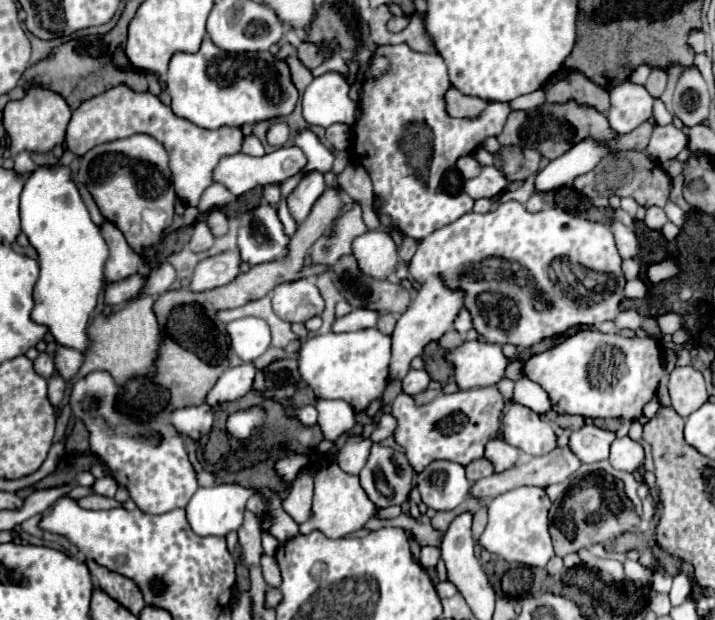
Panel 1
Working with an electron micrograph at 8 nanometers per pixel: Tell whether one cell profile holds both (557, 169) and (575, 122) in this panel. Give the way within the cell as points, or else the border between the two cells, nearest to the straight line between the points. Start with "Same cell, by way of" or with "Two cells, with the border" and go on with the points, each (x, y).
Two cells, with the border (551, 161), (559, 158), (562, 154), (568, 153), (568, 150), (579, 145), (580, 142), (587, 140), (605, 144), (612, 154)

